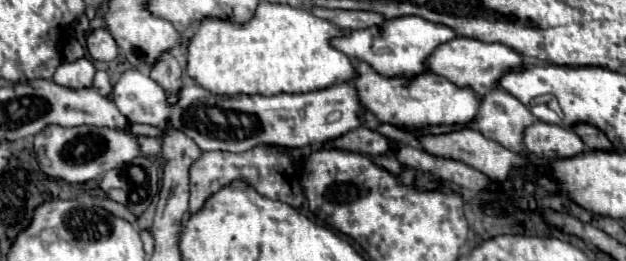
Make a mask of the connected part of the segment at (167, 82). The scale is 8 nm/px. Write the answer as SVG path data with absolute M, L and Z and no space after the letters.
M171 52L161 54L151 68L151 78L169 92L169 102L175 102L175 92L183 86L183 68Z

